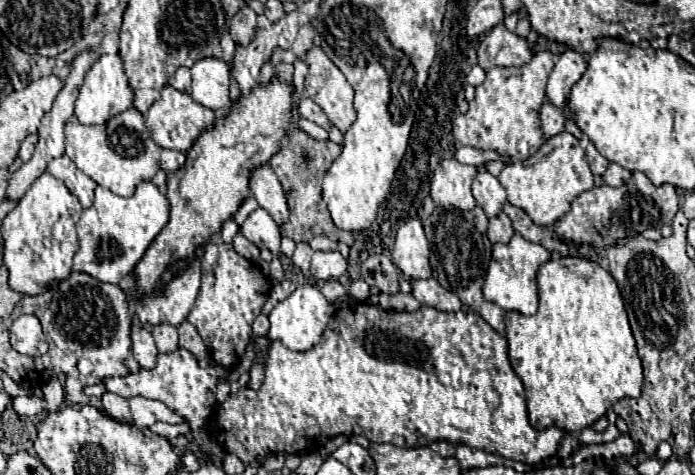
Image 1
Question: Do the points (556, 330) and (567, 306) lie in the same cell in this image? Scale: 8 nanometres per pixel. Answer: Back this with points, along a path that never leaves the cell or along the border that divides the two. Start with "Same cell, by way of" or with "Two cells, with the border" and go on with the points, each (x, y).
Same cell, by way of (554, 314)

